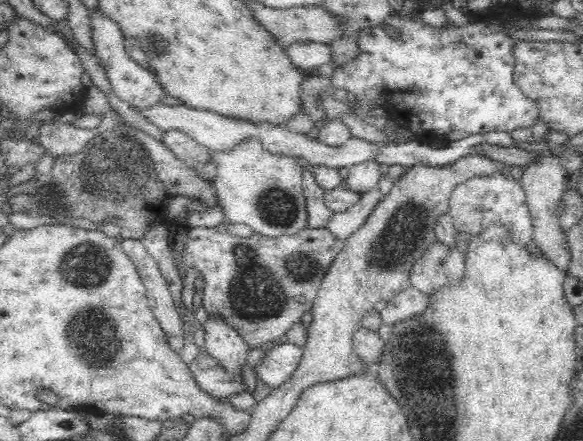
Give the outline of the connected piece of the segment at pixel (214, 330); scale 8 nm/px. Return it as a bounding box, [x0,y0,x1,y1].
[204,315,249,377]

